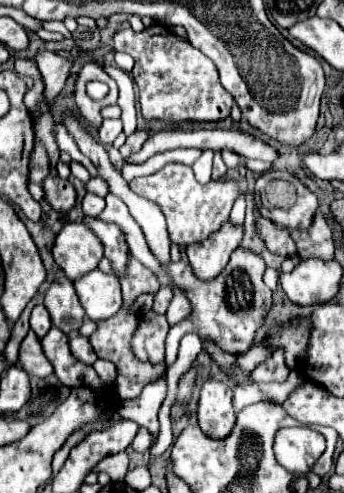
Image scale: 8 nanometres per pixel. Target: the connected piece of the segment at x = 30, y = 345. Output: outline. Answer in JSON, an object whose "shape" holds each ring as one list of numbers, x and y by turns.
{"shape":[[30,330,20,346,20,356,18,356,18,362,20,366,28,372,28,374,34,374,38,378,46,378,52,374,52,364,44,358,44,352,42,352,42,346,40,346,40,340,36,338,36,334]]}

